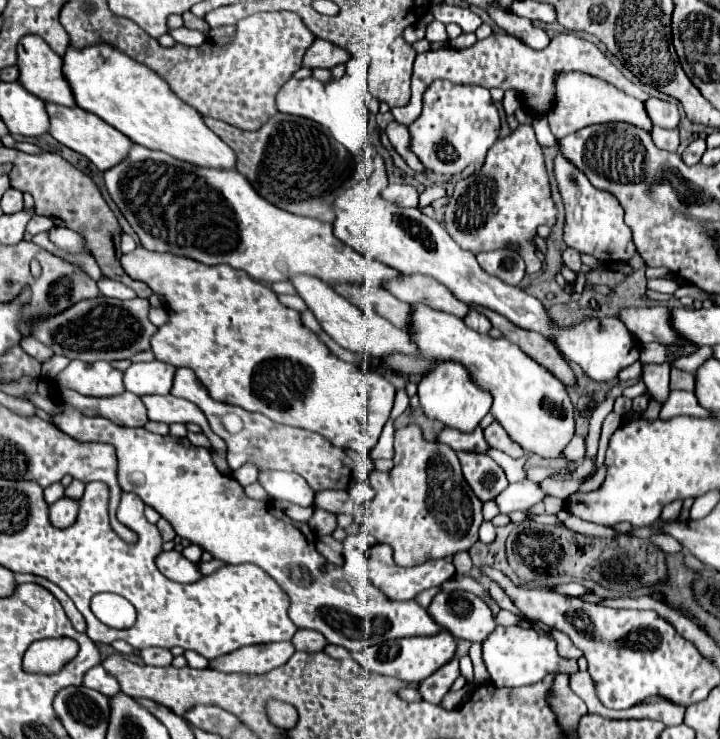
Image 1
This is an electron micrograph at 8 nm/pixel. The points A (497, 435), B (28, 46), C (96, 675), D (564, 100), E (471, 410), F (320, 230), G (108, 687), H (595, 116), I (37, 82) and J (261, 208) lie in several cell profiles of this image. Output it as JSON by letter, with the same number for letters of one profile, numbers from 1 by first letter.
{"A":1,"B":2,"C":3,"D":4,"E":5,"F":6,"G":3,"H":4,"I":2,"J":6}

